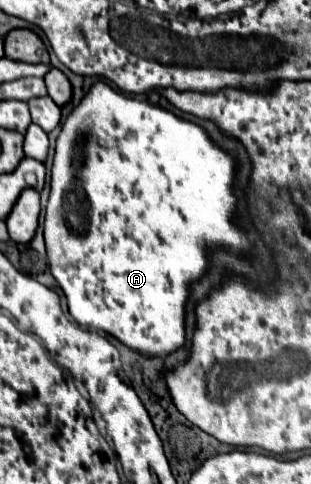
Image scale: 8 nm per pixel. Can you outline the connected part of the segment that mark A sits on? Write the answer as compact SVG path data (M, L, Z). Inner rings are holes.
M102 81L92 85L92 89L86 93L86 97L80 101L80 105L68 115L68 119L64 121L62 131L58 135L56 155L54 155L54 165L52 165L50 199L46 205L46 221L44 221L47 264L54 279L62 287L66 301L68 301L68 311L78 321L78 325L88 327L88 329L96 329L96 331L104 331L108 335L120 339L124 345L132 347L134 351L138 351L142 355L150 355L150 357L164 357L172 349L184 345L184 317L188 283L202 277L204 269L208 267L206 257L204 257L204 247L222 245L222 247L234 249L238 253L250 249L250 241L248 241L246 233L240 231L232 223L232 215L236 211L236 195L232 191L232 183L234 183L234 159L230 155L226 155L222 149L216 149L210 143L210 139L206 137L206 131L202 127L198 127L192 121L184 121L170 111L164 111L164 109L154 107L150 103L132 99ZM190 161L200 167L184 167ZM154 205L156 207L166 205L166 213L146 213L146 209L150 209Z

